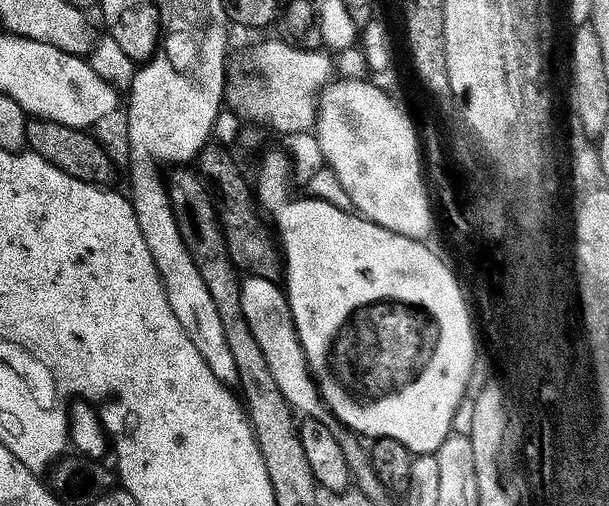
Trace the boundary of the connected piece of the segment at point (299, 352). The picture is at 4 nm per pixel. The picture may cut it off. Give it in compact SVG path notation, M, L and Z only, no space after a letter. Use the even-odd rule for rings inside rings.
M245 275L240 280L240 302L242 314L246 318L246 326L254 336L254 342L266 358L266 366L270 366L270 374L274 374L274 382L278 382L278 390L286 398L286 402L294 410L302 410L304 416L313 416L316 420L324 420L326 409L320 399L320 390L312 374L292 322L288 309L288 298L283 287L279 288L276 280L267 280L257 276Z

